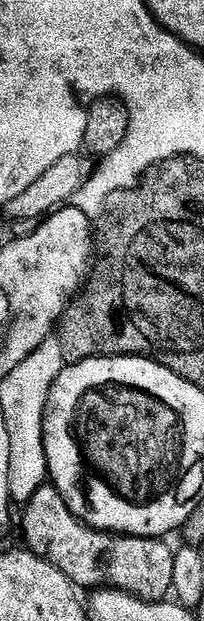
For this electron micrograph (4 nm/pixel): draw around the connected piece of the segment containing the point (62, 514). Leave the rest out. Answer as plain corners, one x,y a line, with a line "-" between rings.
51,485
40,487
23,511
27,550
53,563
66,578
78,581
81,588
107,584
104,583
107,579
128,579
127,586
141,599
164,601
169,598
174,581
174,551
164,544
167,542
97,531
83,523
68,508
59,489

